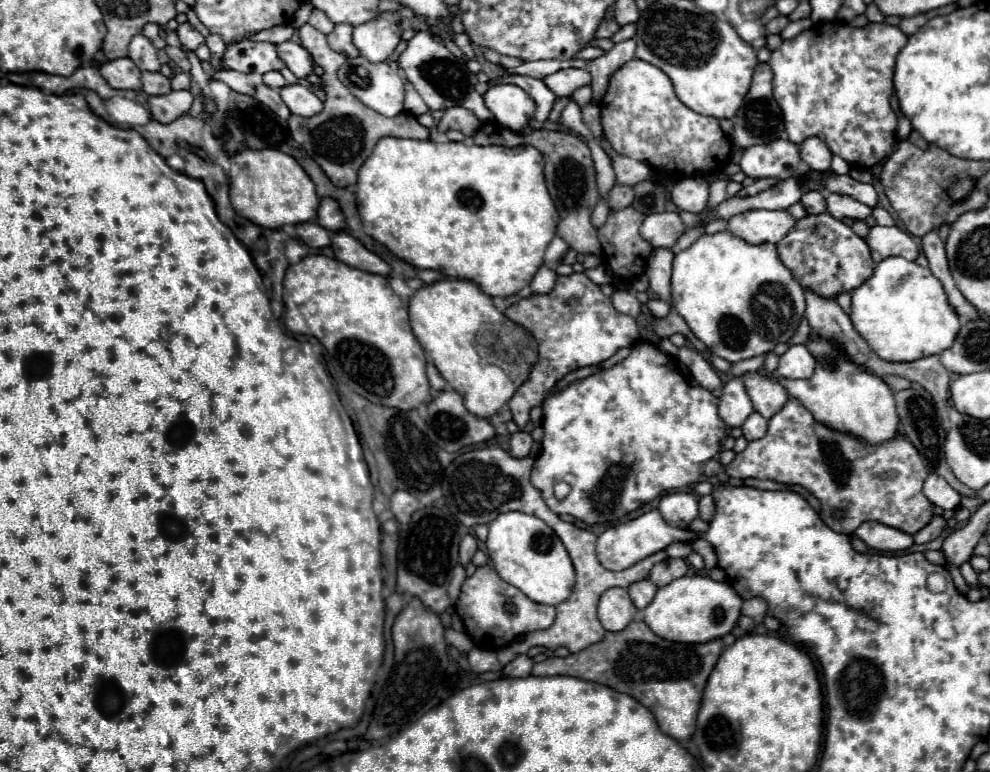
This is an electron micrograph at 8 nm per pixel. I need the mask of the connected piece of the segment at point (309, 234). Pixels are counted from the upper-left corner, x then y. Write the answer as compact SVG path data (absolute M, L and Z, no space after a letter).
M314 221L298 223L294 229L296 229L298 239L302 243L306 243L308 247L312 247L312 249L322 249L322 247L330 245L330 233L324 227L320 227L318 223L314 223Z

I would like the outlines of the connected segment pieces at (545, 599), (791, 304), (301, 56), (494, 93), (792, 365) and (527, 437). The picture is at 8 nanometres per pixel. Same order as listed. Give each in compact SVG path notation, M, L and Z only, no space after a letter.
M508 511L498 515L490 523L486 549L496 573L506 583L518 587L532 601L558 605L570 597L570 591L574 587L572 561L558 535L538 517L520 511Z
M720 231L702 235L692 247L676 253L672 269L672 305L708 349L730 363L738 363L770 353L778 343L790 341L804 315L804 289L792 277L790 269L782 265L772 243L748 245L728 231Z
M294 41L280 43L278 55L298 79L306 79L308 75L314 73L314 59L310 57L310 53L300 43L294 43Z
M494 85L486 91L484 101L496 121L512 131L520 131L536 113L536 103L518 85Z
M792 345L784 355L780 355L780 363L776 373L786 379L808 379L816 369L816 359L808 353L806 345Z
M518 431L510 437L510 453L514 457L526 457L530 453L532 443L534 443L534 439L528 431Z

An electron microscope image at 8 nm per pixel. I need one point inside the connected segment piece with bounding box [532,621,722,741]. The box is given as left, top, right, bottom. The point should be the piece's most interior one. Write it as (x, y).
(668, 678)

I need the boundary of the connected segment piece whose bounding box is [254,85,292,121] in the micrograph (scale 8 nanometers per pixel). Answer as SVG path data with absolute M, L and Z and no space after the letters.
M260 85L260 87L256 87L256 95L254 95L262 105L266 105L266 107L270 107L280 119L284 119L284 121L288 121L288 117L292 115L290 113L290 109L284 105L284 101L280 99L280 93L276 91L276 89L272 89L272 87L266 87L266 85Z

